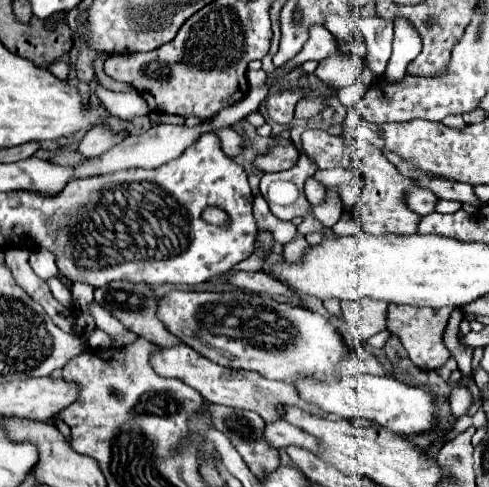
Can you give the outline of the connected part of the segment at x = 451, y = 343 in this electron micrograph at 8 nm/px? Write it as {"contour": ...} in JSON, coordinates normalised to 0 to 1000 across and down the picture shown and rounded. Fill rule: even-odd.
{"contour":[[[930,632],[920,649],[920,661],[916,661],[916,678],[908,686],[908,706],[912,715],[920,719],[924,735],[937,743],[937,760],[945,764],[945,772],[961,772],[965,764],[965,719],[961,715],[949,715],[941,702],[937,702],[935,684],[941,661],[947,657],[947,645],[941,632]]]}

